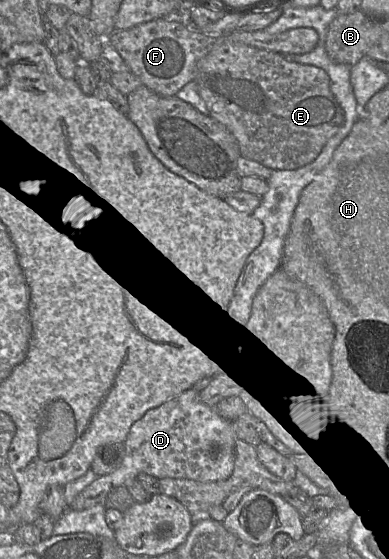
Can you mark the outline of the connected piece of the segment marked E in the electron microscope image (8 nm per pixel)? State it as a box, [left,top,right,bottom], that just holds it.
[193,36,344,171]

